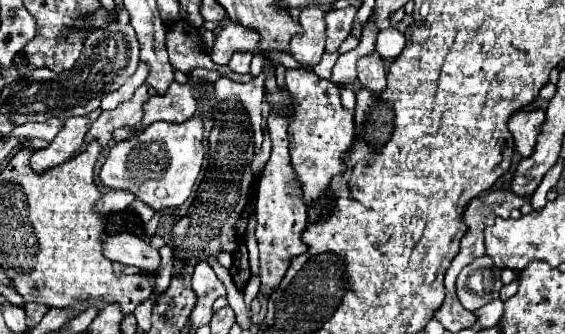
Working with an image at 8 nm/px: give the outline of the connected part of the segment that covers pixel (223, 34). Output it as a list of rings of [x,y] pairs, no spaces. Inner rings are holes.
[[[227,22],[217,34],[215,46],[211,50],[211,60],[215,64],[227,64],[235,52],[257,52],[261,36],[253,28]]]

